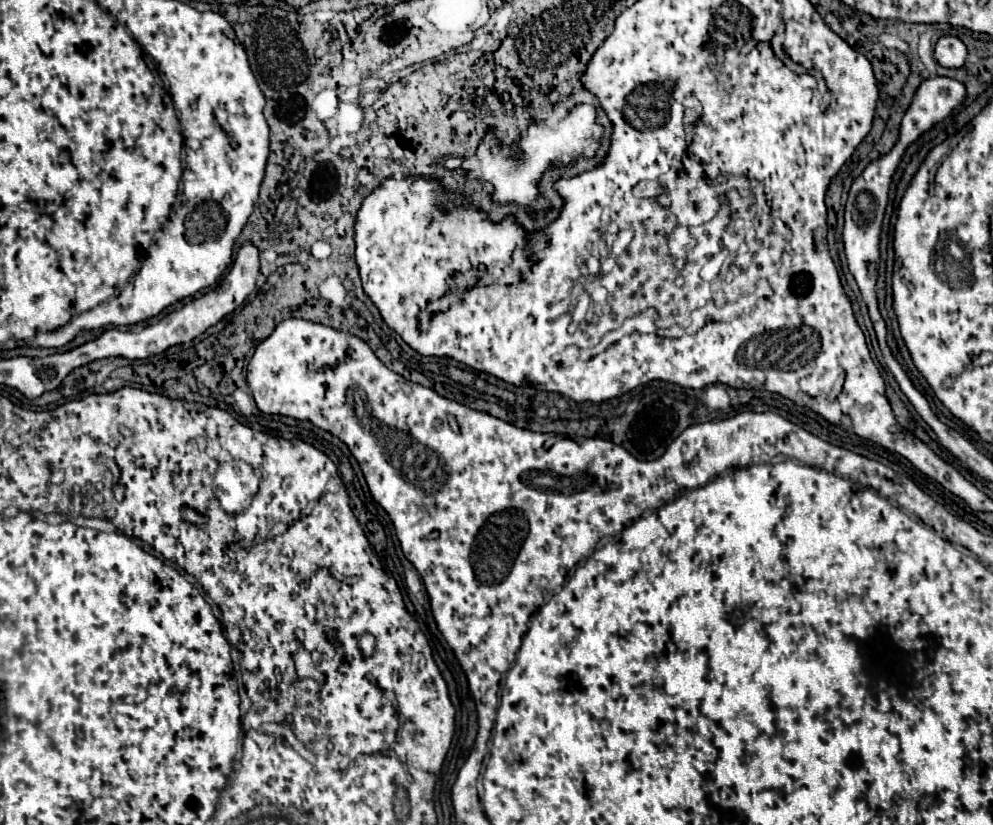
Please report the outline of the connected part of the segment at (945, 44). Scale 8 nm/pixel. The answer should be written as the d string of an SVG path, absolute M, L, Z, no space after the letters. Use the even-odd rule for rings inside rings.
M942 36L934 48L934 58L940 62L940 66L946 68L962 68L966 54L968 52L964 42L956 36Z

